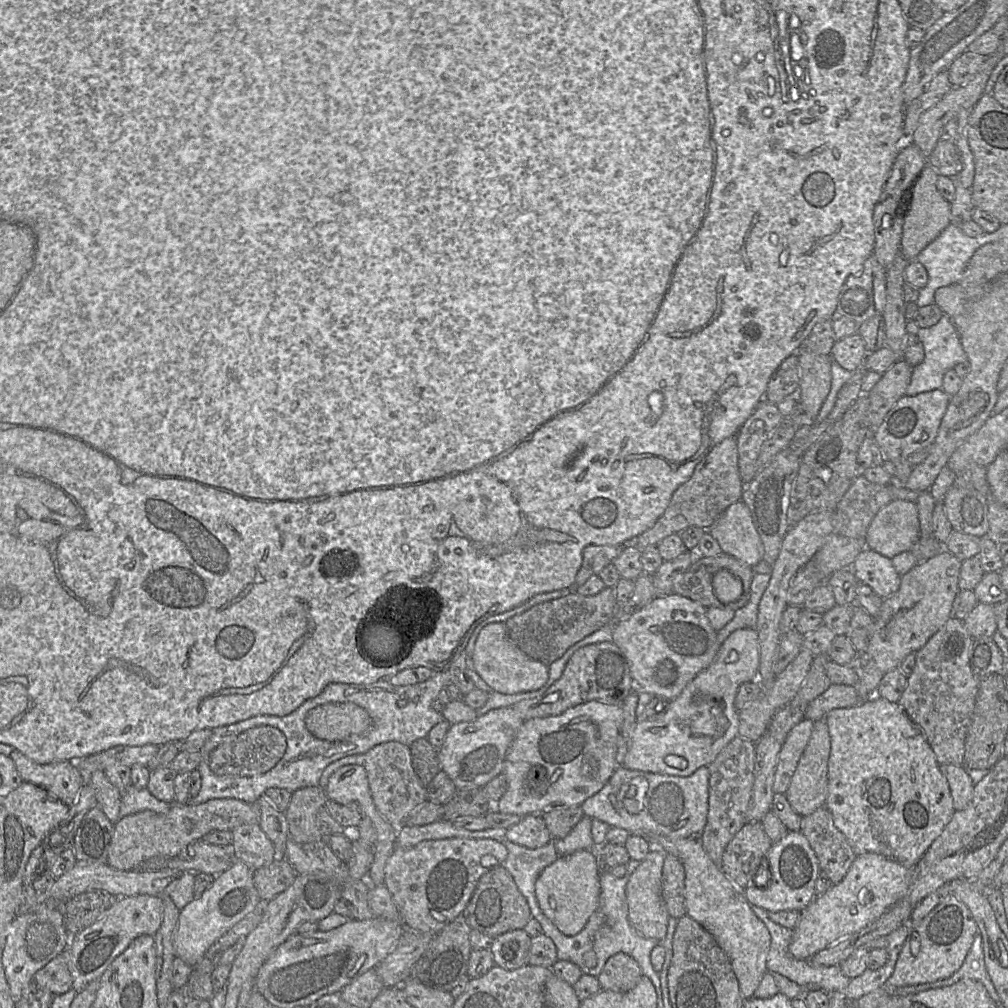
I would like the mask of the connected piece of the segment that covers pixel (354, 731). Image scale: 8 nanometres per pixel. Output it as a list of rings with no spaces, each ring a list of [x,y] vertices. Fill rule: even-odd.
[[[328,703],[311,709],[305,724],[318,739],[337,742],[367,732],[372,720],[365,709],[354,703]]]

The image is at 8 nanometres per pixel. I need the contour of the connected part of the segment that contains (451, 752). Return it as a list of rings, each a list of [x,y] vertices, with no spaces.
[[[513,707],[492,709],[470,722],[452,724],[438,750],[440,768],[457,789],[484,787],[502,772],[509,746],[524,720]]]

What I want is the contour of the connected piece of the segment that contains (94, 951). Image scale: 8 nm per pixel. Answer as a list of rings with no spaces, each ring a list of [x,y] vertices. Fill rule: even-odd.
[[[142,894],[117,898],[97,921],[70,939],[68,968],[73,980],[72,989],[77,992],[92,981],[99,981],[113,960],[135,938],[144,934],[154,936],[161,925],[164,912],[162,896]]]

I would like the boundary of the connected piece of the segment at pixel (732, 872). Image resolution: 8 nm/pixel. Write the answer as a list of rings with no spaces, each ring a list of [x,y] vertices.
[[[746,822],[727,845],[721,869],[744,890],[748,885],[756,884],[754,875],[772,845],[761,822]]]

